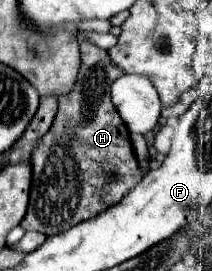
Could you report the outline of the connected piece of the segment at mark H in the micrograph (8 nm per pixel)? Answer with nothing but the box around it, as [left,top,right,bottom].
[21,34,141,236]

